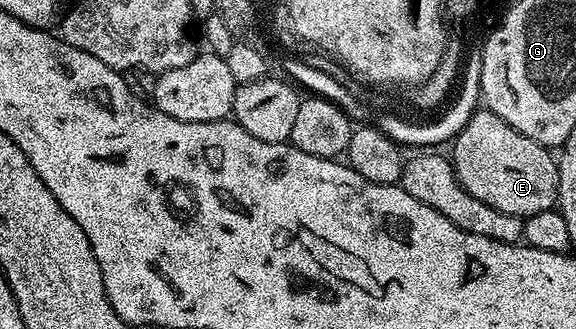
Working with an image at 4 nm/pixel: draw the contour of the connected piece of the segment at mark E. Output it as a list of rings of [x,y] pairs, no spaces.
[[[478,109],[466,121],[466,125],[457,133],[456,138],[451,140],[452,155],[450,162],[462,189],[470,193],[470,197],[478,197],[490,209],[498,209],[507,215],[527,217],[534,213],[553,210],[558,200],[558,159],[549,148],[538,145],[538,141],[530,141],[518,129],[506,125],[502,117],[498,117],[487,109]]]

